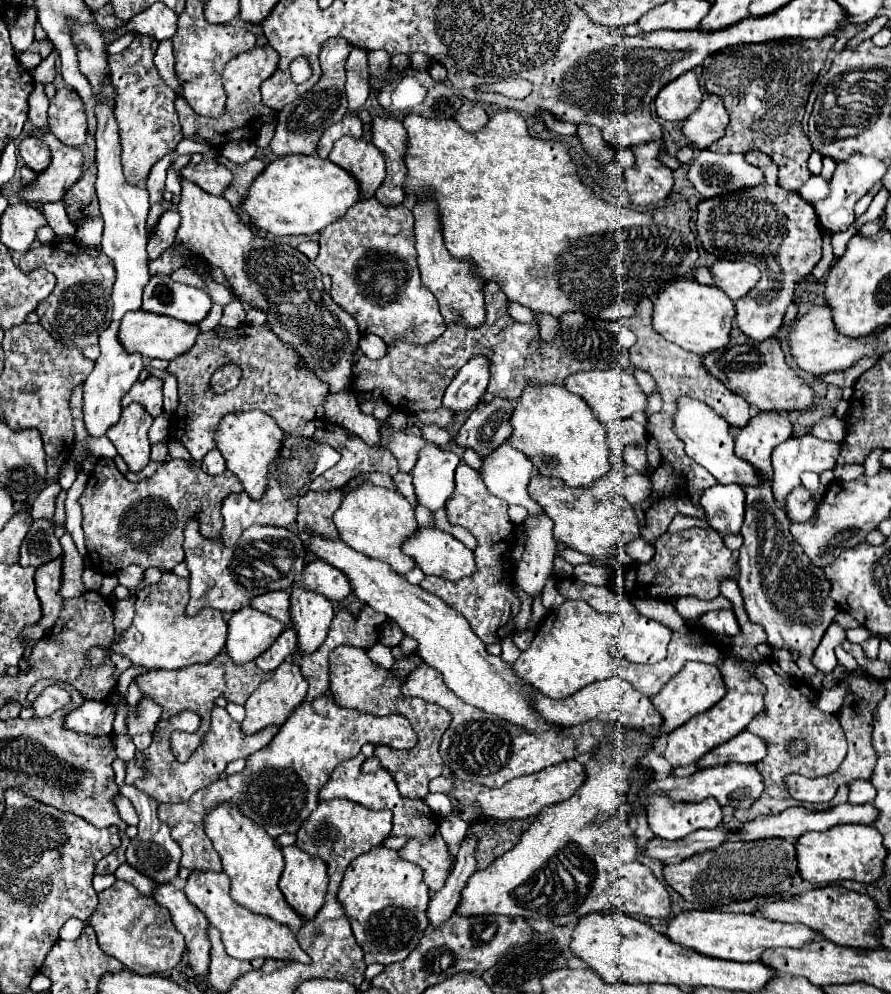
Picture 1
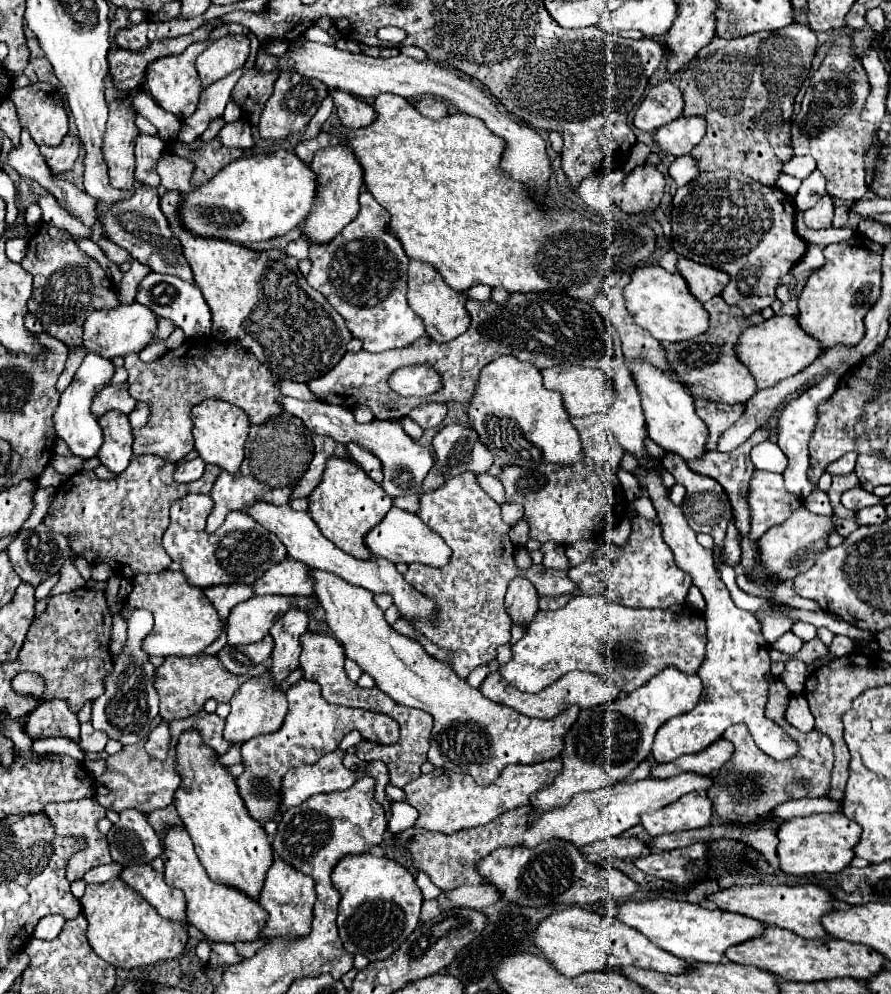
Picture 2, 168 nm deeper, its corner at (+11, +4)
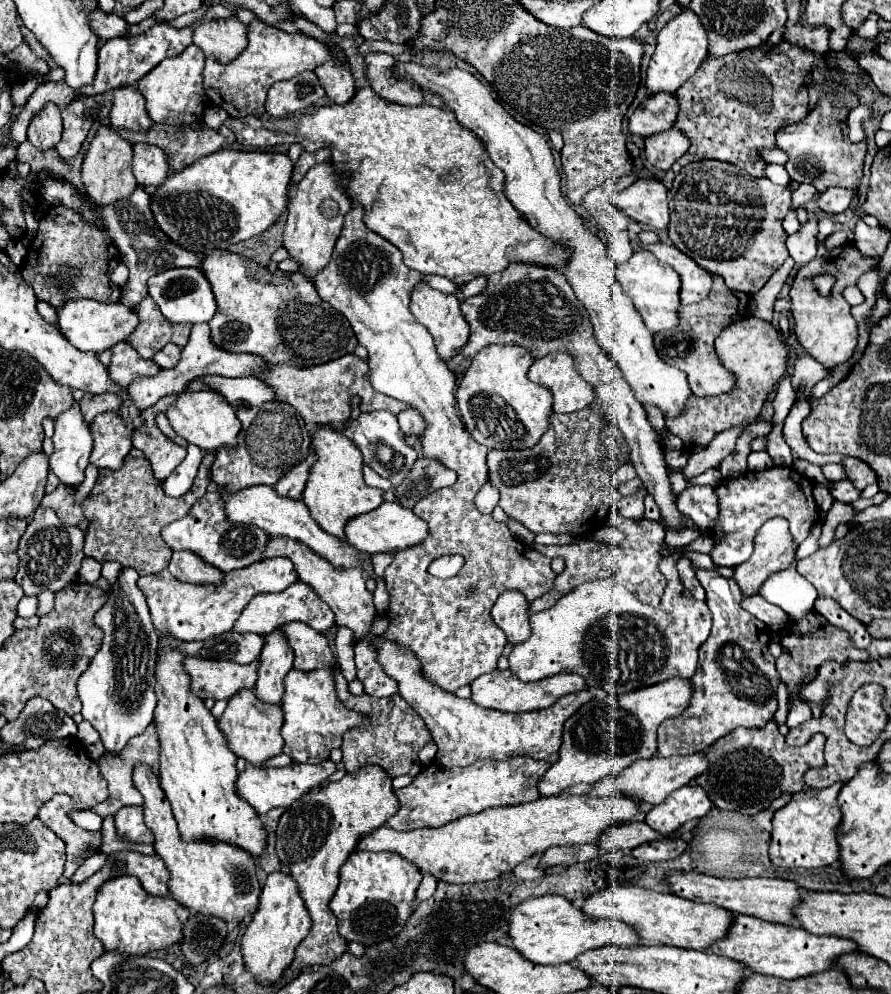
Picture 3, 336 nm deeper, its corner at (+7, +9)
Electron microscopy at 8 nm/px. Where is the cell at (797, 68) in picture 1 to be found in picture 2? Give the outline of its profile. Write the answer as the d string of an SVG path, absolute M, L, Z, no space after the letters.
M791 23L785 29L775 31L775 41L771 39L771 47L775 45L775 53L767 53L765 43L757 35L749 35L743 39L713 39L707 47L703 47L697 57L689 63L689 67L681 73L679 89L685 99L683 117L701 115L707 121L707 133L703 141L693 147L691 157L695 159L699 171L715 171L715 169L729 169L749 175L751 179L763 185L775 185L777 177L781 175L783 163L793 157L791 149L791 115L795 95L799 93L801 85L805 83L811 61L817 49L817 35L807 25Z

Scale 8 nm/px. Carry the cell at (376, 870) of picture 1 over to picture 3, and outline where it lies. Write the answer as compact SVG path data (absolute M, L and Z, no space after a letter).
M353 852L339 870L339 888L331 900L331 910L339 920L339 934L347 942L359 942L363 946L397 936L413 914L411 902L417 896L421 878L421 872L399 854Z

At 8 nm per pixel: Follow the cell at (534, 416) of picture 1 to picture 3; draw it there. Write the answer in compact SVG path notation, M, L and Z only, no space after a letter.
M493 344L489 348L483 348L475 356L473 364L469 366L469 370L465 372L465 376L459 382L457 402L459 402L459 410L461 410L461 416L463 416L465 428L479 444L487 446L489 450L533 448L551 426L549 418L553 414L553 394L549 392L549 388L529 380L527 372L529 372L531 364L533 364L533 358L531 358L529 350L525 350L521 346Z

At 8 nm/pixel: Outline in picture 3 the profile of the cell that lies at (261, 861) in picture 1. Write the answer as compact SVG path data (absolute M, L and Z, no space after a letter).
M161 636L155 684L155 722L161 740L161 788L171 802L183 842L227 842L259 860L267 850L267 830L255 808L237 794L237 756L227 748L217 720L205 704L191 694L183 658L185 654L177 652L173 638Z

